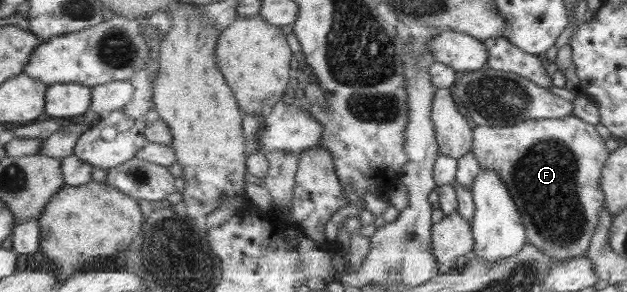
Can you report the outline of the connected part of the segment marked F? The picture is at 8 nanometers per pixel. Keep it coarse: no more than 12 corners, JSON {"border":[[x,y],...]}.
{"border":[[574,115],[475,125],[526,242],[584,255],[609,153]]}

